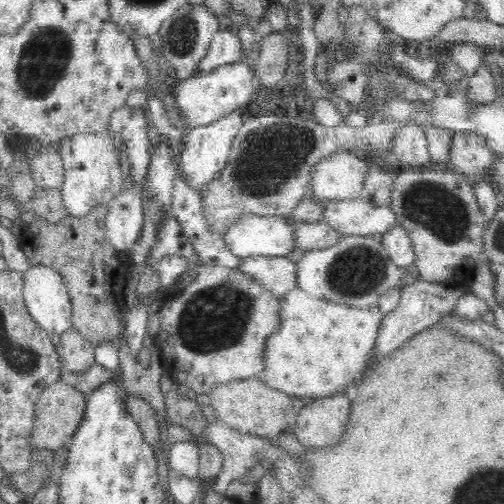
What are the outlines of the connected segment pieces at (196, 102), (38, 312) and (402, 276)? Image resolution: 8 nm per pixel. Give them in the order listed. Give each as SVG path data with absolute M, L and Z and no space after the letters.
M245 58L219 66L204 74L196 73L173 85L173 96L187 124L187 130L212 124L233 110L252 108L258 86L252 66L252 62Z
M34 266L25 273L24 303L32 319L48 332L48 334L58 334L59 336L73 328L71 299L62 280L62 274L49 268L48 266Z
M372 235L345 236L340 243L334 244L322 250L306 252L297 263L297 287L304 293L316 299L330 301L336 304L344 304L356 308L374 308L379 299L392 288L402 288L406 280L406 270L397 266L384 251L381 242L378 242Z

